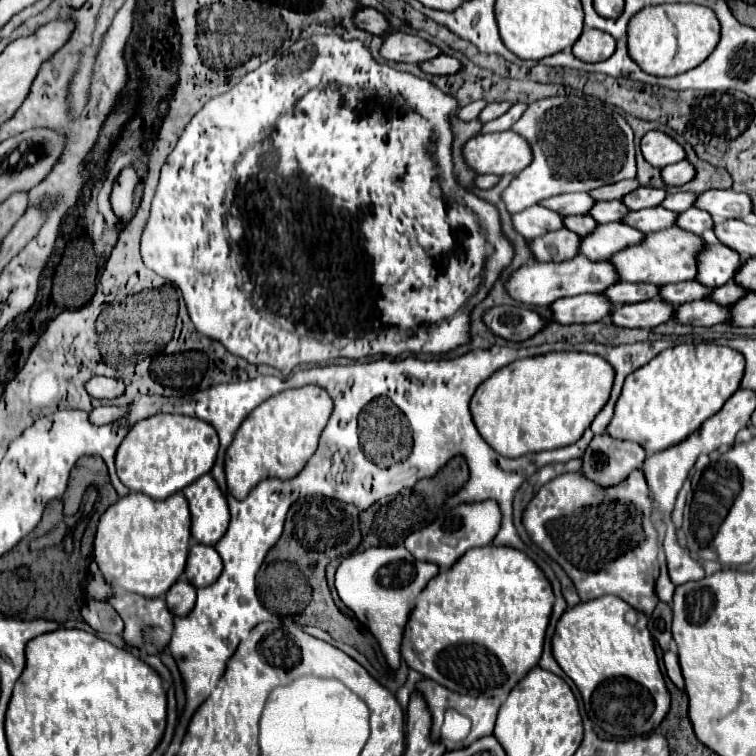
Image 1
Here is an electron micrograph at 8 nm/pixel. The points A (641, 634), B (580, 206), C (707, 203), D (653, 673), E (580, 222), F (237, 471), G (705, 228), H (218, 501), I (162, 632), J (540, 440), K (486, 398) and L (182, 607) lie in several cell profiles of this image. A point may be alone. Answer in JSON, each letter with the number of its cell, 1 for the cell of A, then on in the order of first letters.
{"A":1,"B":2,"C":3,"D":1,"E":4,"F":5,"G":6,"H":7,"I":8,"J":9,"K":9,"L":10}

